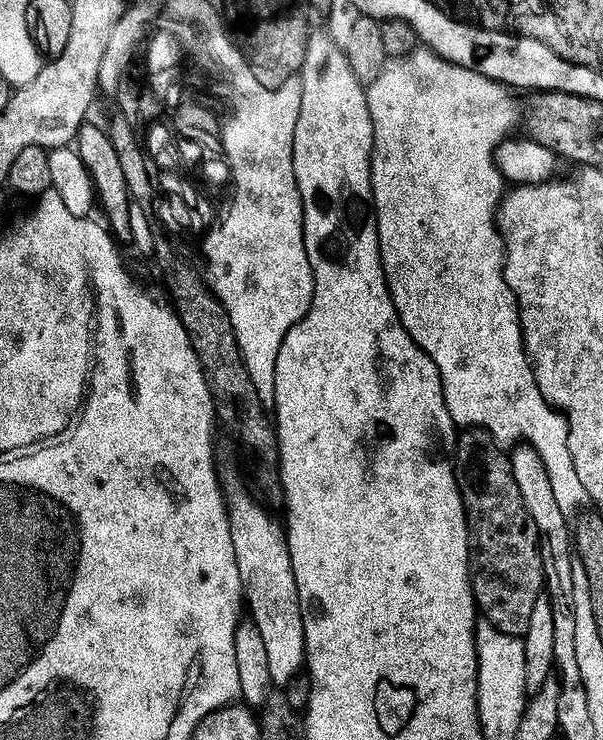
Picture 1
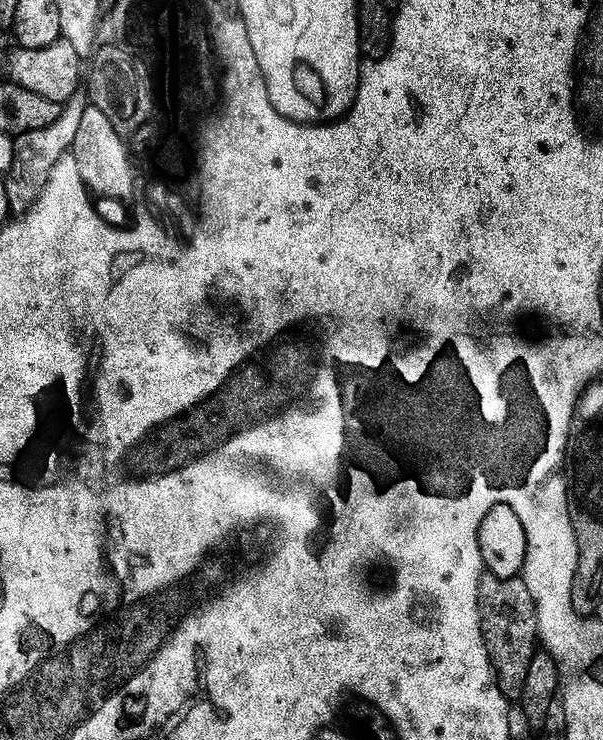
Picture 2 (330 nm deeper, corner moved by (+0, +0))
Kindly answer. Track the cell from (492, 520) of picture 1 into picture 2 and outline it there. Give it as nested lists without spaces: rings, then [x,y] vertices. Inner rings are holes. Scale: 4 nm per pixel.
[[[485,571],[478,582],[478,614],[480,615],[480,629],[486,646],[486,654],[490,658],[490,666],[496,672],[496,681],[509,701],[520,699],[520,691],[526,678],[526,670],[530,670],[530,658],[538,651],[538,618],[536,617],[536,596],[528,589],[528,584],[520,576],[502,578],[495,571]]]

